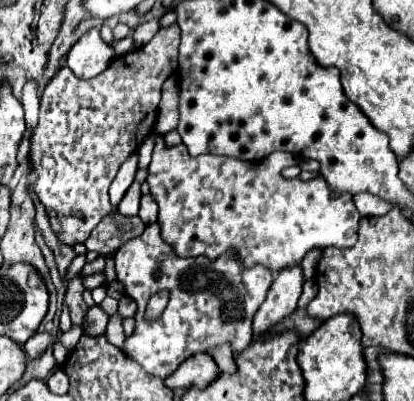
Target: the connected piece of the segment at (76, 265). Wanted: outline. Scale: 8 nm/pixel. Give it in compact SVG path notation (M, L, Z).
M86 254L77 255L75 259L71 262L69 269L67 271L67 277L64 282L67 285L71 279L79 273L84 265L86 264Z

